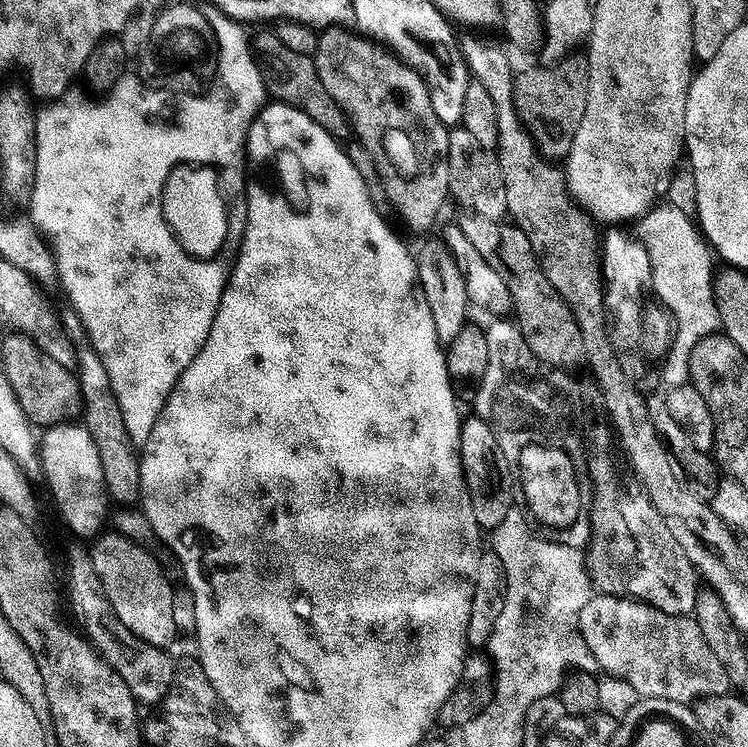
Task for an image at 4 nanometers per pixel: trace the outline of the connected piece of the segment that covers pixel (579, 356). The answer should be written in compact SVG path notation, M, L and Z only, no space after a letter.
M471 214L461 217L458 225L468 241L482 254L487 265L506 282L512 299L514 323L524 336L526 346L530 346L532 353L551 368L573 370L581 367L584 364L584 351L578 322L574 322L574 314L554 290L554 286L550 286L540 260L530 246L530 238L526 238L526 234L511 222Z

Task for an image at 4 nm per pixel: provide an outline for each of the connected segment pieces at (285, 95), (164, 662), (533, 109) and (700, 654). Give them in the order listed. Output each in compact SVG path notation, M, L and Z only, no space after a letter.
M272 30L260 32L257 36L253 35L250 43L256 64L260 67L265 93L275 103L294 106L294 110L302 110L306 118L318 122L318 126L322 126L322 130L326 130L332 136L344 138L344 135L346 137L349 135L350 129L344 111L338 106L338 102L334 102L334 98L330 98L326 86L322 86L322 78L318 78L316 61L312 56L297 54L296 51L288 49L283 44L282 38L278 38Z
M83 543L76 545L68 552L68 600L72 603L72 612L84 619L83 635L89 644L100 653L100 659L130 686L130 694L141 705L159 705L168 687L171 685L174 673L174 661L167 655L165 649L154 646L142 638L138 638L114 614L114 606L110 606L110 598L102 590L102 582L94 570L91 551Z
M571 54L552 67L536 66L526 69L525 72L517 71L514 76L512 101L516 104L520 124L527 130L529 138L536 143L536 151L549 162L560 162L567 157L574 142L574 134L578 134L578 122L582 122L582 114L586 114L588 62L583 55L578 55Z
M593 594L582 606L580 633L590 654L594 654L597 669L630 682L637 697L666 698L691 705L702 696L729 695L726 670L714 658L714 650L702 638L702 630L691 615L671 616L625 594Z

